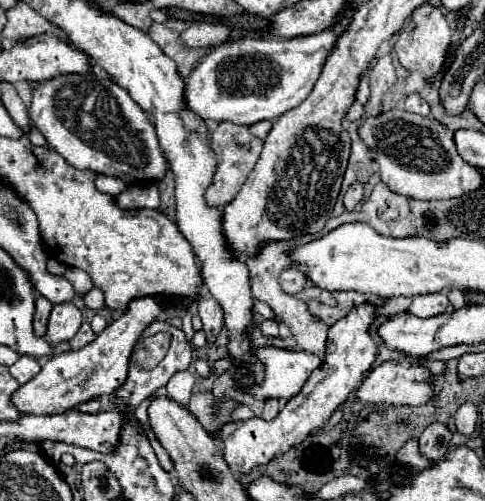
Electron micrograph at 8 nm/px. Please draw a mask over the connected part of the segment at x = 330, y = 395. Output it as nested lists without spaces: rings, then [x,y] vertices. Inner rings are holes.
[[[369,303],[357,305],[349,311],[347,317],[339,319],[333,327],[329,327],[327,351],[321,367],[311,373],[303,389],[287,401],[287,405],[275,419],[265,421],[261,417],[251,417],[247,421],[223,425],[223,431],[219,433],[225,443],[223,455],[233,473],[249,473],[253,467],[265,465],[269,459],[289,451],[289,447],[299,445],[307,435],[321,429],[329,421],[331,413],[347,401],[349,393],[359,387],[377,357],[377,345],[369,337],[373,311],[375,307]]]

